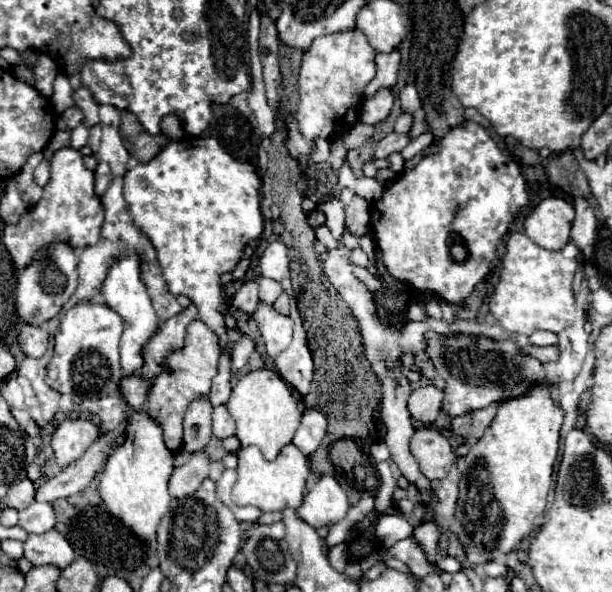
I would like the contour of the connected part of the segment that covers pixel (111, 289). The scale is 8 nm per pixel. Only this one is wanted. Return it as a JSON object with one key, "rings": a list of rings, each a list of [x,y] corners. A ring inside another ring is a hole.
{"rings":[[[124,257],[118,259],[112,269],[108,271],[108,277],[104,281],[102,293],[106,297],[106,303],[122,317],[124,321],[124,333],[120,339],[120,357],[122,357],[122,371],[124,375],[132,375],[136,373],[142,365],[144,365],[144,357],[142,357],[142,349],[146,347],[146,343],[152,339],[152,335],[158,329],[158,317],[156,311],[148,299],[146,287],[140,281],[140,259],[138,257]]]}

